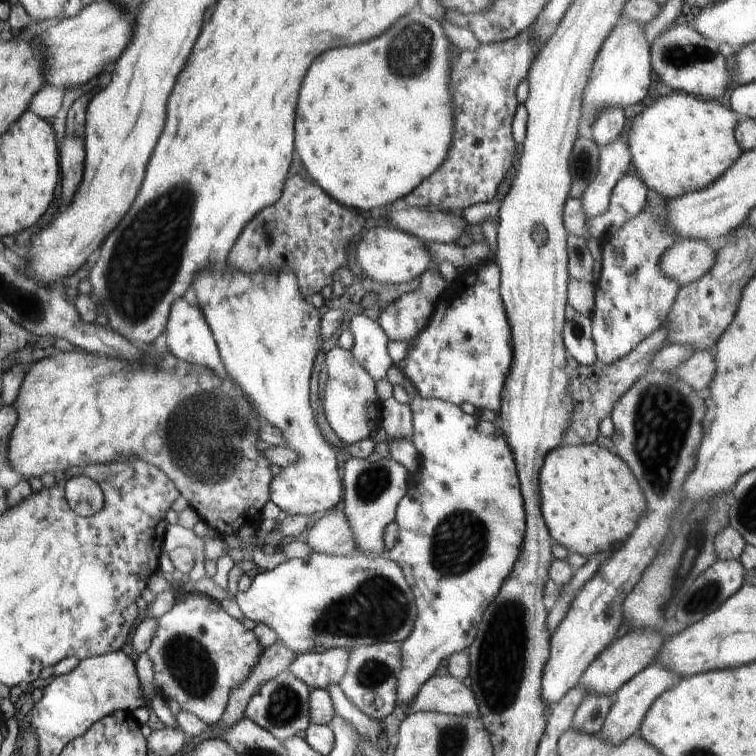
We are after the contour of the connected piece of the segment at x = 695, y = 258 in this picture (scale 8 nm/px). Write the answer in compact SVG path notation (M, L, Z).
M677 238L662 254L660 268L668 278L674 278L680 287L698 281L713 268L717 251L706 241L692 238Z

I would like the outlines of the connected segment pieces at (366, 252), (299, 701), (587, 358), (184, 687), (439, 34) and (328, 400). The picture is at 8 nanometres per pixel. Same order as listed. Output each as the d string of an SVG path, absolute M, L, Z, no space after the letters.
M376 227L362 236L362 240L356 244L354 254L366 279L380 284L402 284L424 274L434 262L426 245L426 242L396 227Z
M289 668L268 680L251 698L245 709L245 716L257 726L264 728L278 741L285 742L296 736L300 730L306 731L309 726L309 693L308 686L291 674Z
M576 314L572 320L566 320L562 328L562 344L579 365L594 364L597 358L591 318Z
M197 592L175 593L174 606L157 618L157 628L145 653L153 665L155 688L166 700L176 700L183 712L216 724L224 715L230 692L250 675L262 649L242 622L230 617L220 602Z
M420 8L414 12L398 18L390 30L386 30L382 36L366 42L366 44L356 44L356 46L344 46L344 48L334 48L324 54L320 54L310 70L306 72L298 96L298 110L296 110L296 140L295 148L300 155L306 170L312 176L322 190L326 191L334 200L344 206L356 210L370 210L375 212L383 210L386 204L393 204L403 201L407 194L410 194L423 180L432 176L446 156L450 152L450 144L454 138L454 110L452 110L452 94L450 94L450 58L452 53L449 51L450 38L446 36L446 30L440 26L440 22L426 15Z
M336 345L331 347L325 355L328 382L323 392L322 408L330 428L344 445L342 450L347 452L344 447L369 438L372 431L383 427L383 402L376 394L375 381L356 362L351 351Z

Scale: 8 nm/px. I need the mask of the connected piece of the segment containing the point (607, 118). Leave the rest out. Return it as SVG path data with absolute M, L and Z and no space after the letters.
M610 106L602 112L598 112L598 116L591 126L593 141L599 147L608 146L610 142L616 140L616 136L622 136L626 120L623 108L620 106Z

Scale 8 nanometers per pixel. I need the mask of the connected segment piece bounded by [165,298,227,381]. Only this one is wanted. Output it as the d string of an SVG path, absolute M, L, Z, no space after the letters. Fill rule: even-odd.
M184 298L176 300L172 304L166 330L166 343L168 352L176 359L185 361L190 365L208 368L211 372L216 372L222 381L226 378L226 369L220 362L218 347L204 314L200 308L190 305Z

